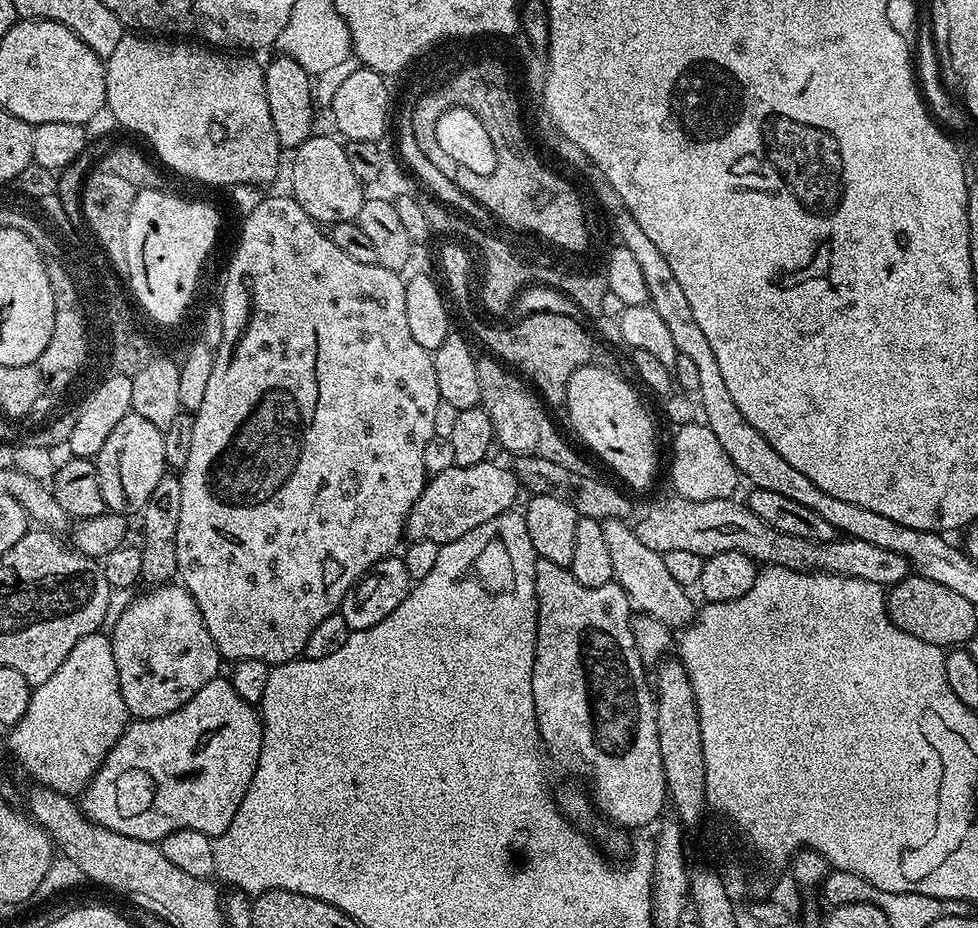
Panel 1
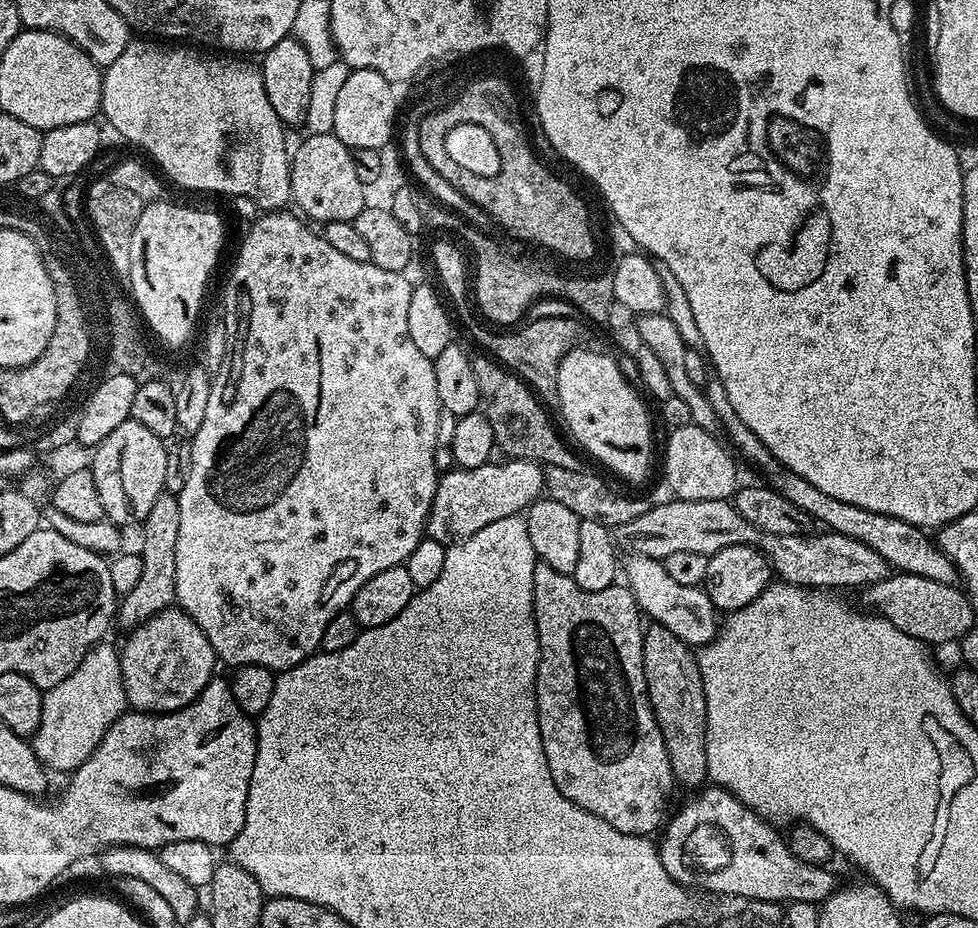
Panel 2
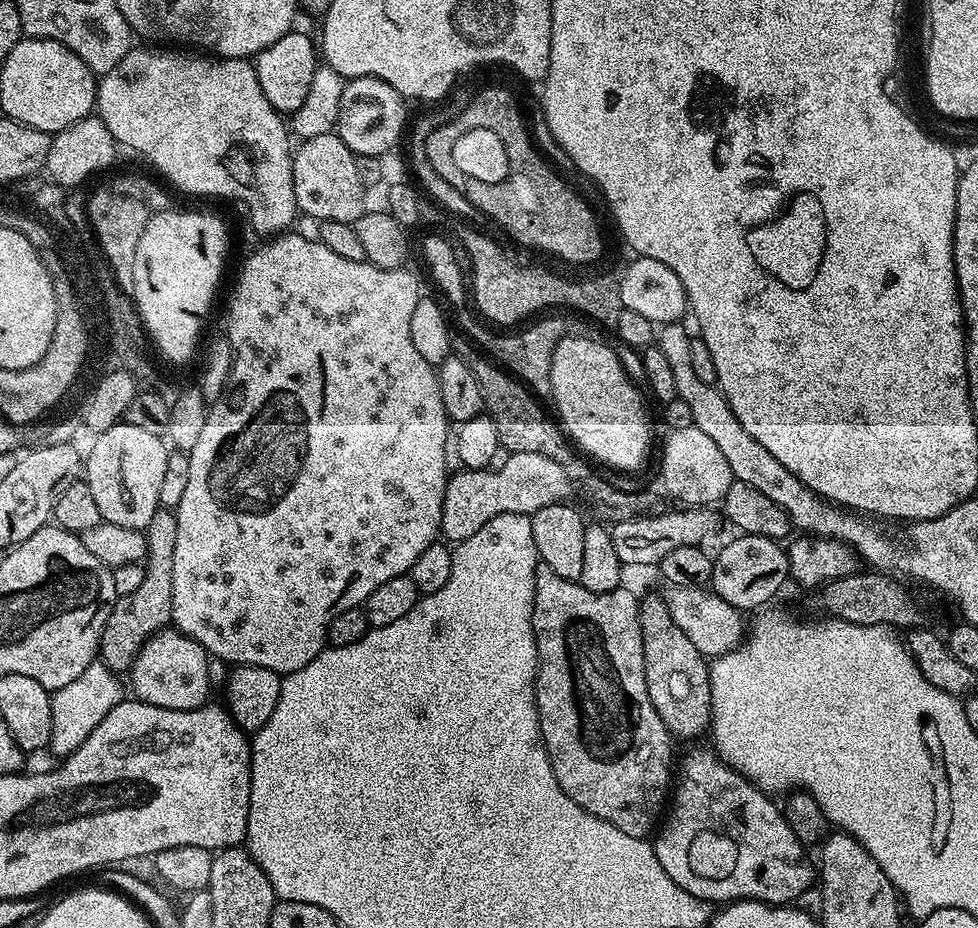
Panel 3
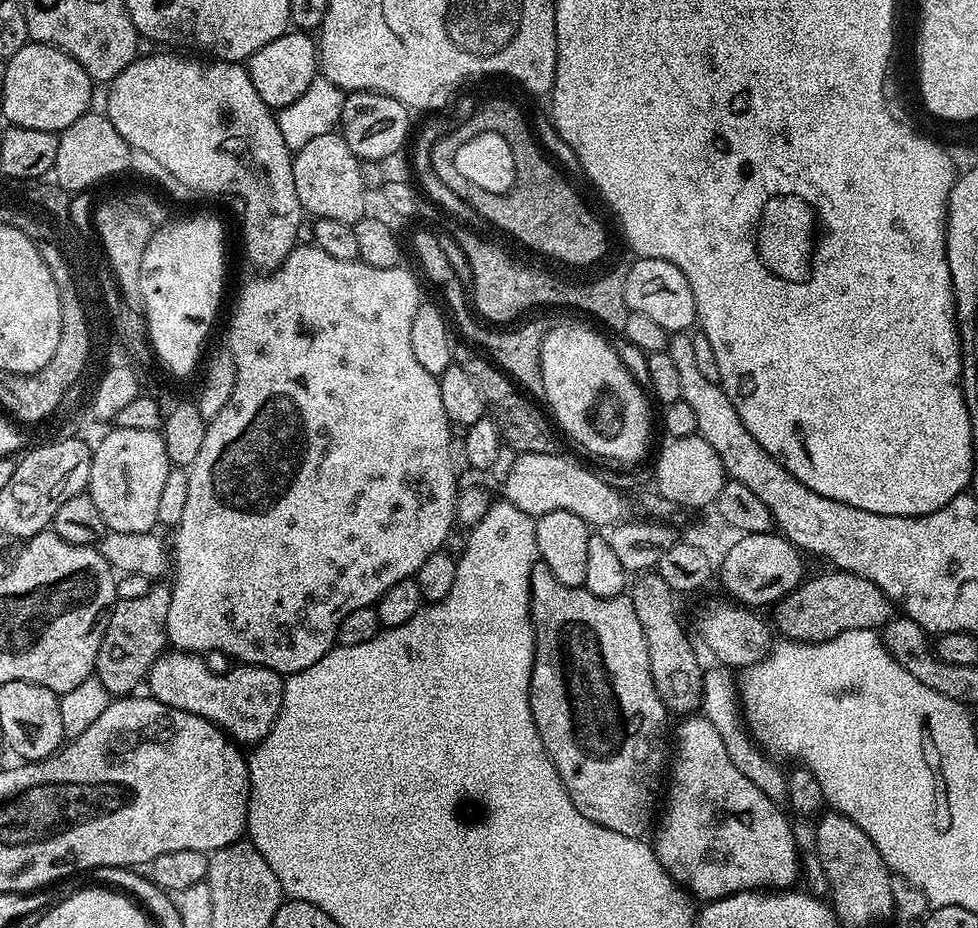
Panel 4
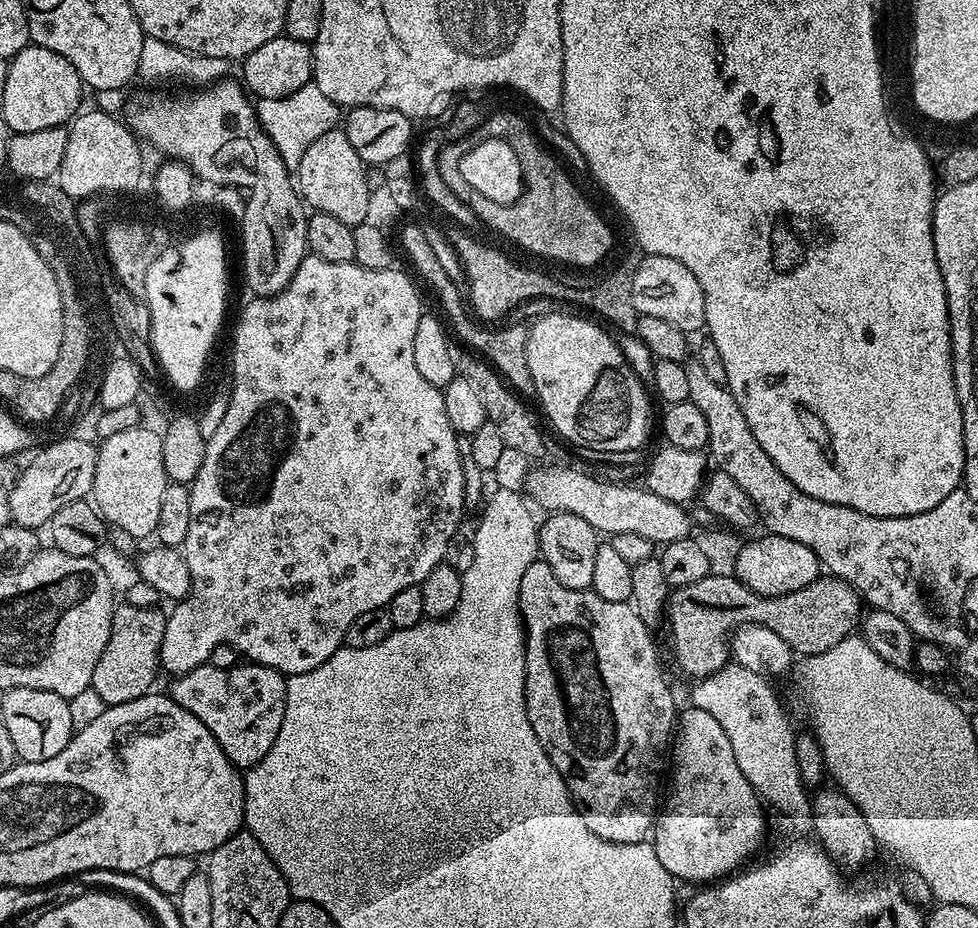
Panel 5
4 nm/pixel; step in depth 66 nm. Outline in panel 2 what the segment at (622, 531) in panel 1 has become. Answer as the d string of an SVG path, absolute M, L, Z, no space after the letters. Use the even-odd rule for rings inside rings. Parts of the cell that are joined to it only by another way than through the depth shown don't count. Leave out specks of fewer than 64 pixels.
M629 555L629 560L622 564L622 572L628 575L626 579L628 587L635 596L636 604L639 605L641 613L650 620L664 625L674 636L682 640L686 645L692 648L701 648L709 644L716 637L716 633L720 629L720 612L716 609L709 596L705 594L703 587L692 587L679 585L674 578L670 578L670 574L666 574L663 563L655 560L652 556Z

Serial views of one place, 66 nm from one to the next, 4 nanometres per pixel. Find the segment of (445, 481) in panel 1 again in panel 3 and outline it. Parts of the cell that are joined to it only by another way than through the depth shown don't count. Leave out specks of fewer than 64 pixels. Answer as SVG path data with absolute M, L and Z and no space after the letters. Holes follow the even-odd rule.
M513 452L510 454L508 458L508 463L506 463L504 470L500 471L492 471L490 469L463 469L460 470L460 473L453 473L448 480L446 494L443 496L443 510L442 510L442 522L441 526L441 535L452 544L457 544L464 541L466 538L470 537L472 534L477 533L478 530L482 528L486 524L486 522L490 521L494 517L505 516L505 515L532 515L538 510L544 508L544 506L550 506L554 504L563 503L567 501L570 497L568 497L572 492L572 482L570 480L570 476L567 473L567 467L558 462L554 462L552 458L547 458L546 455L542 454L531 454L521 452Z

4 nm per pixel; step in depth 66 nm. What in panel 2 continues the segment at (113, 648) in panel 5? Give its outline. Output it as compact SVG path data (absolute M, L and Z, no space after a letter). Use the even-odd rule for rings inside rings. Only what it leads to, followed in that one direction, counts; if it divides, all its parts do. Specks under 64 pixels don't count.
M165 490L158 494L154 506L150 506L150 514L146 514L139 529L138 553L142 558L142 575L117 605L117 623L126 626L125 628L136 627L175 603L178 565L174 562L174 554L178 550L178 525L182 519L182 510L179 495L172 493L171 496L170 492Z

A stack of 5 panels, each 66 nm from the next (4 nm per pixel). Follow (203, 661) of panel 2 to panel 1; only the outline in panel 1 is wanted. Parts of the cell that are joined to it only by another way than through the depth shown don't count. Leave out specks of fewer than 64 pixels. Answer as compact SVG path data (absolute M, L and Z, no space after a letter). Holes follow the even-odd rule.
M179 582L158 584L155 585L154 592L164 596L164 600L134 598L122 610L122 616L110 633L114 666L118 666L122 702L128 708L129 717L137 720L153 720L186 706L186 702L190 702L190 698L194 698L194 694L198 694L198 690L202 690L206 682L217 679L219 672L216 671L222 665L218 646L214 638L210 638L210 630L206 630L206 622L184 585Z

